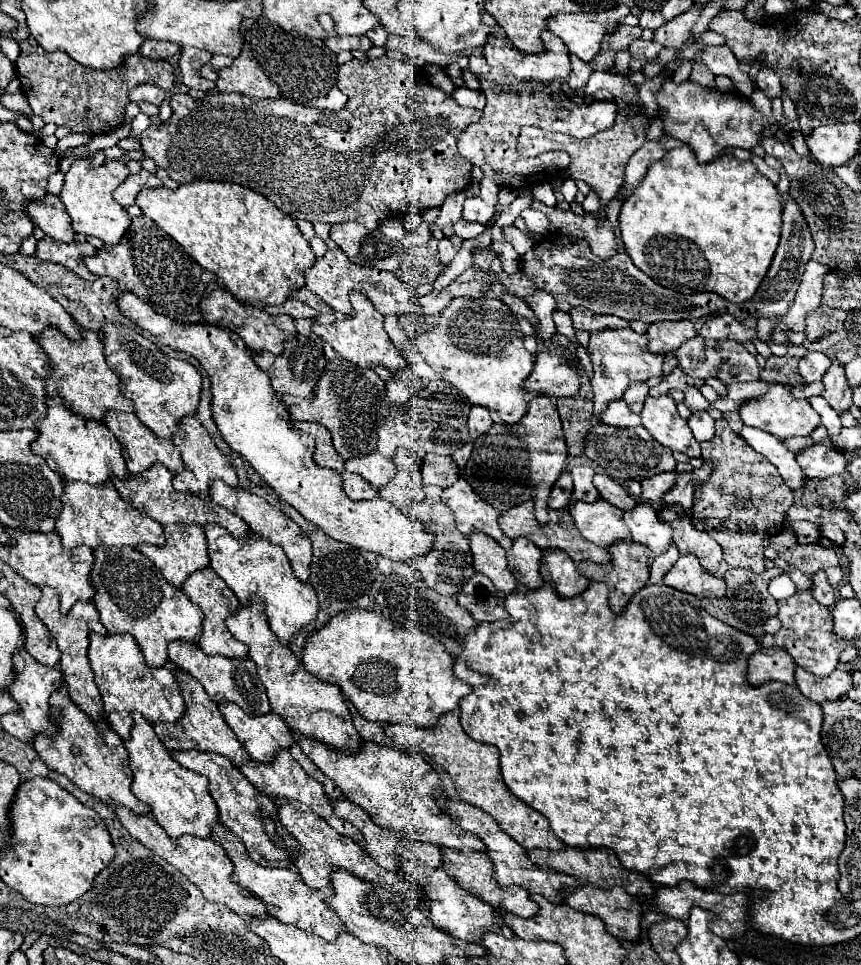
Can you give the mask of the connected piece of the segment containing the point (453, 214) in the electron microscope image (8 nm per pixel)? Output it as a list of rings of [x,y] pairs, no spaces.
[[[450,193],[440,209],[440,215],[436,219],[436,223],[432,225],[434,229],[442,229],[444,225],[454,225],[458,219],[462,219],[462,203],[464,203],[466,195],[460,193]]]

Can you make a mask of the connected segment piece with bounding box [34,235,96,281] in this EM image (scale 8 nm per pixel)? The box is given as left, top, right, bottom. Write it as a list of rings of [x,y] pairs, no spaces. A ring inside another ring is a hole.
[[[42,237],[38,241],[38,247],[36,247],[36,257],[40,261],[52,261],[52,263],[60,263],[64,265],[66,269],[74,271],[78,277],[86,279],[86,281],[92,281],[96,279],[94,273],[88,271],[88,267],[84,265],[84,257],[88,255],[94,255],[96,249],[90,245],[90,243],[60,243],[60,241],[54,241],[52,237]]]

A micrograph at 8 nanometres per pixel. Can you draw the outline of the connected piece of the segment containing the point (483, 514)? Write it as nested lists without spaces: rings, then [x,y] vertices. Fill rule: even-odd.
[[[460,477],[452,487],[444,489],[442,501],[446,501],[446,505],[454,511],[456,527],[464,535],[470,535],[478,529],[496,539],[504,549],[512,545],[512,539],[506,537],[498,525],[498,511],[492,505],[484,503],[464,477]]]

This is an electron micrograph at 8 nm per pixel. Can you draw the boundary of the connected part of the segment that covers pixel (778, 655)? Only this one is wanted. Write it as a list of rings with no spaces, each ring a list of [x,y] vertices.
[[[758,649],[748,659],[748,681],[752,685],[764,685],[768,681],[780,681],[794,685],[796,663],[784,649]]]

